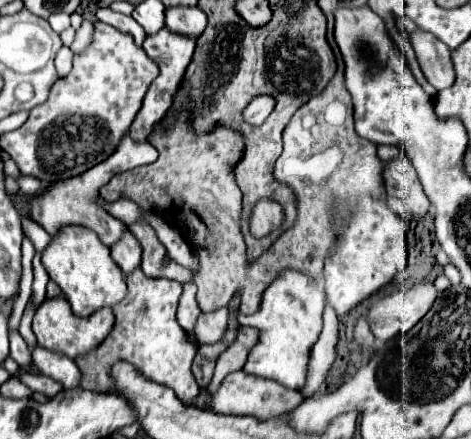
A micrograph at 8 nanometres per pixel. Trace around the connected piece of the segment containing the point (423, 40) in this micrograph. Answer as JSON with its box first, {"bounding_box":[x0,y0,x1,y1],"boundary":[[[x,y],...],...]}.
{"bounding_box":[409,32,455,90],"boundary":[[[411,32],[409,42],[417,54],[423,74],[437,88],[445,90],[455,82],[455,70],[451,64],[449,48],[429,32]]]}

